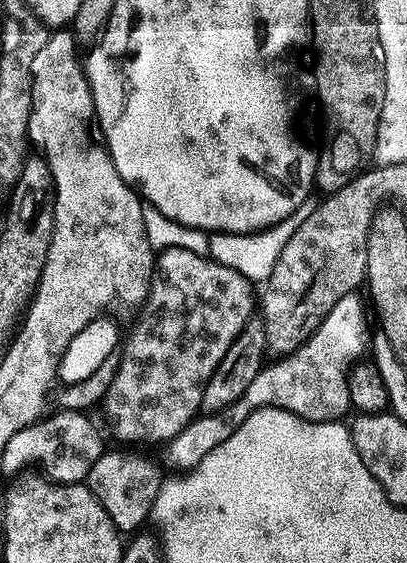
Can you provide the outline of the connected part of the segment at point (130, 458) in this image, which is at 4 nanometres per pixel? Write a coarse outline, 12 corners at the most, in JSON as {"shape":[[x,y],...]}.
{"shape":[[108,449],[85,479],[118,529],[146,523],[163,483],[137,453]]}

